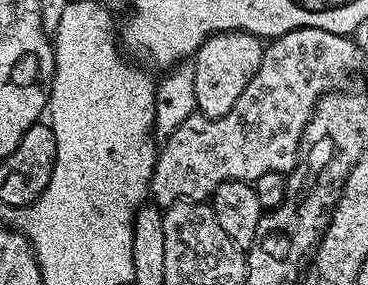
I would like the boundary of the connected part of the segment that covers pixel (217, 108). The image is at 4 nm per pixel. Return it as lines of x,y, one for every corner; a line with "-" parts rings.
215,33
197,48
191,64
195,71
195,99
200,116
210,119
226,117
235,107
243,87
259,71
265,54
262,38
250,33

